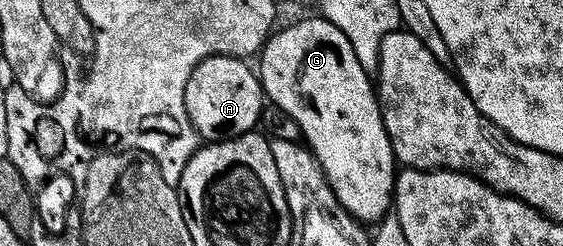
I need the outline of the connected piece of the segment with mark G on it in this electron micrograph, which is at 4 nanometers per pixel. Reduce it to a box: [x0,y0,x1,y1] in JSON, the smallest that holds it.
[258,16,398,223]

